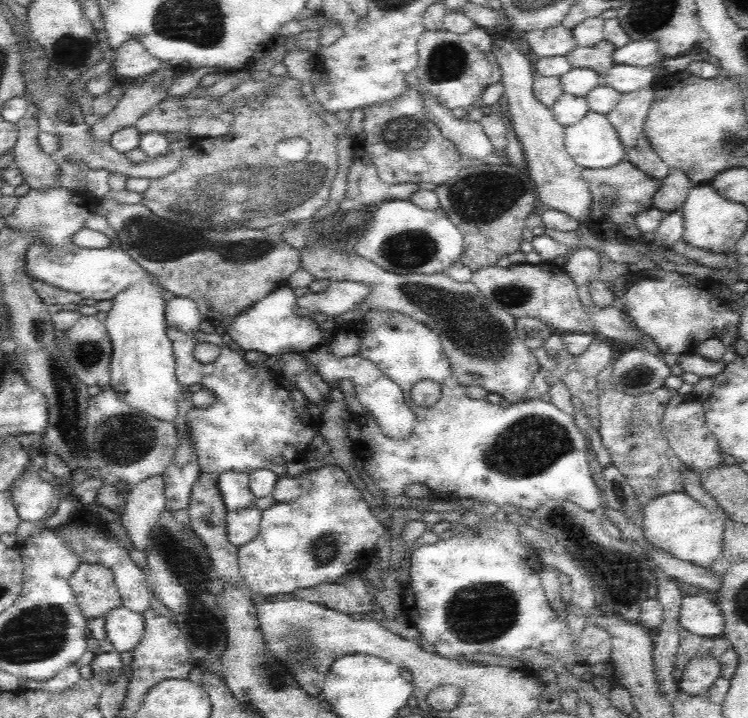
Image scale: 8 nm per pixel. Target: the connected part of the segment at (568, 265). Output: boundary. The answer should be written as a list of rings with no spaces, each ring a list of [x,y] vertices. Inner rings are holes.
[[[580,246],[572,252],[562,267],[577,286],[586,286],[598,277],[601,263],[597,251]]]

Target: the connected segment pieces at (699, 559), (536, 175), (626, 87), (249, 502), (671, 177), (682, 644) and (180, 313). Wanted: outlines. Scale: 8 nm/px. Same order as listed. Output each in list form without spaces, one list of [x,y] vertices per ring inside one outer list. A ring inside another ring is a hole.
[[[683,490],[655,496],[644,503],[641,510],[641,528],[647,540],[662,550],[680,558],[709,568],[722,550],[723,518],[710,512]]]
[[[494,40],[491,51],[501,70],[501,81],[508,101],[507,118],[510,120],[516,136],[519,137],[524,154],[526,168],[535,184],[535,194],[544,206],[565,212],[580,223],[586,223],[592,210],[592,193],[589,184],[582,176],[583,168],[576,164],[568,154],[564,144],[565,127],[556,122],[552,111],[540,104],[533,93],[533,67],[518,47],[508,40]]]
[[[614,63],[602,78],[602,83],[623,95],[628,92],[636,92],[640,88],[653,86],[655,77],[655,67]]]
[[[222,472],[216,476],[218,489],[228,511],[252,508],[256,495],[249,487],[249,474],[242,472]]]
[[[672,170],[666,178],[661,180],[660,188],[652,197],[653,207],[665,214],[680,211],[693,185],[685,172]]]
[[[681,628],[679,645],[674,658],[674,670],[672,676],[679,684],[687,662],[698,655],[712,655],[718,658],[731,646],[731,642],[722,634],[717,637],[698,636]]]
[[[173,297],[166,302],[166,322],[168,327],[181,330],[185,334],[191,334],[200,331],[202,321],[200,309],[198,309],[198,305],[194,299],[190,299],[190,297]]]

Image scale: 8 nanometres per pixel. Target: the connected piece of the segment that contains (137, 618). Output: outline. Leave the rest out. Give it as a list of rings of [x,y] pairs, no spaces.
[[[118,606],[105,616],[107,637],[118,652],[133,651],[145,629],[142,613]]]

